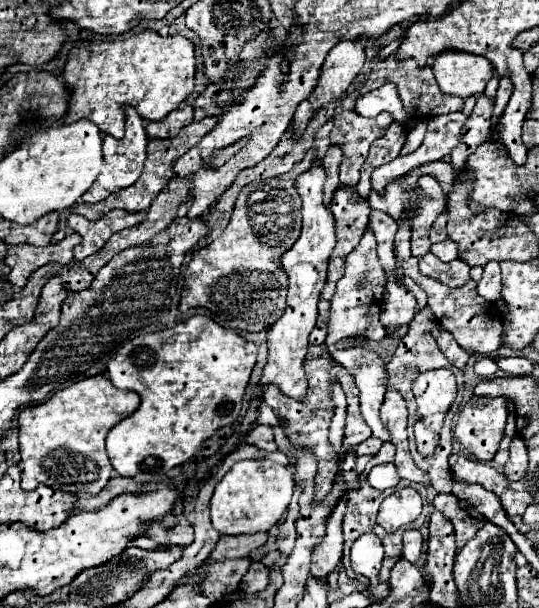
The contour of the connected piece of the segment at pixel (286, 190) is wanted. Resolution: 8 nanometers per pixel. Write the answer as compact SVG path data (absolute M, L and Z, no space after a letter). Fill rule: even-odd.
M324 123L318 133L316 133L316 141L312 145L312 149L304 155L304 159L288 173L274 177L274 179L262 179L262 181L252 181L248 185L242 187L230 223L226 225L226 229L222 231L222 235L218 239L214 239L210 245L194 251L190 265L186 267L186 275L184 275L184 289L182 289L182 299L180 299L180 311L188 311L192 307L204 307L212 313L214 321L220 323L222 327L234 329L234 331L262 331L268 329L284 311L286 307L286 279L282 279L282 269L280 269L280 257L282 253L286 253L300 235L302 229L302 201L300 195L296 193L294 187L294 179L302 173L308 171L314 163L314 159L322 159L330 147L330 135L332 131L332 123Z

